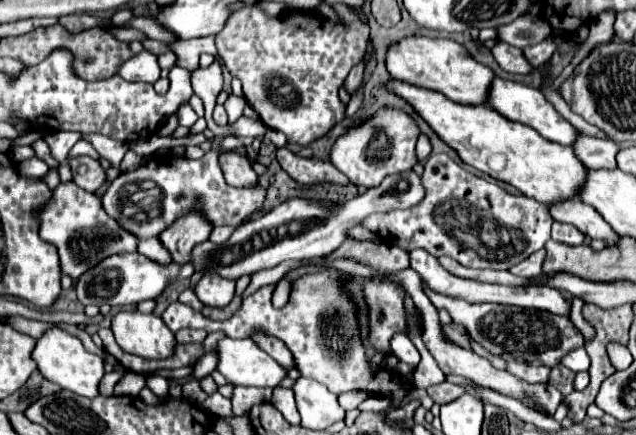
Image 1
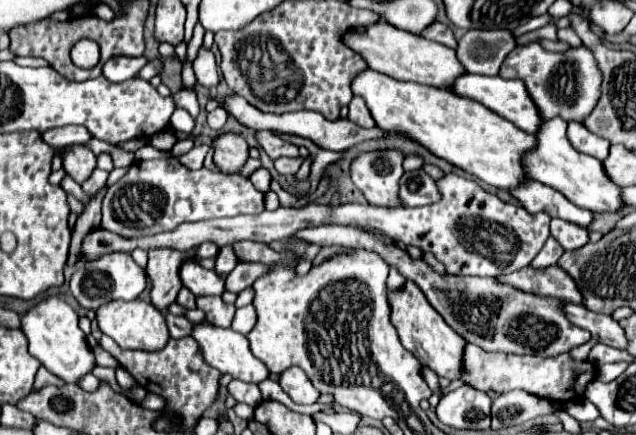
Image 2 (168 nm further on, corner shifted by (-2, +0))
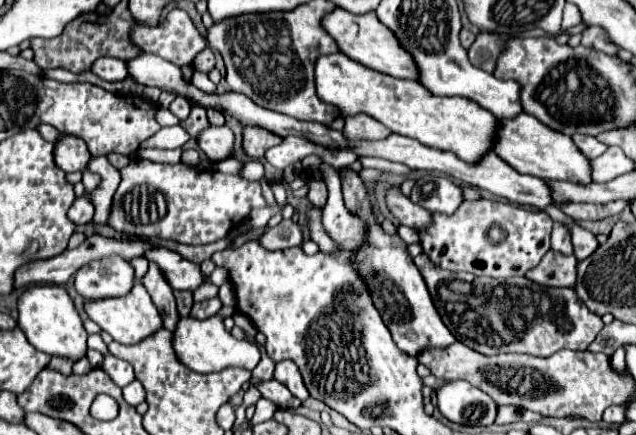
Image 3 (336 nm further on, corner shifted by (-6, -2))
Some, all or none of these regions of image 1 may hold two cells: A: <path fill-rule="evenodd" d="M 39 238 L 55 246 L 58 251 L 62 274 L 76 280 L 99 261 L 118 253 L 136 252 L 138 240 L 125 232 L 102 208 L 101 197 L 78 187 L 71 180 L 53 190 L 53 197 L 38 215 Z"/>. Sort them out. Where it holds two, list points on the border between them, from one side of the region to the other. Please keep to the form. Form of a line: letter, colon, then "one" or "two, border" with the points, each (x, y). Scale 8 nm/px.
A: one

